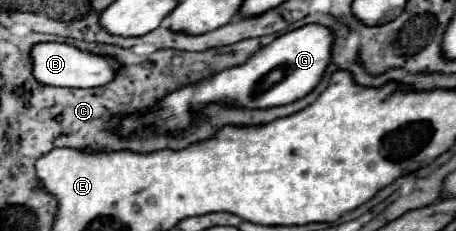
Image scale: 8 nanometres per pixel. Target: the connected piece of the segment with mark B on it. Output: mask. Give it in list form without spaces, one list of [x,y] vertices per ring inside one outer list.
[[[38,43],[32,49],[32,57],[34,77],[38,79],[38,83],[54,87],[102,87],[116,77],[118,69],[122,69],[122,65],[114,57],[88,53],[68,43]]]

